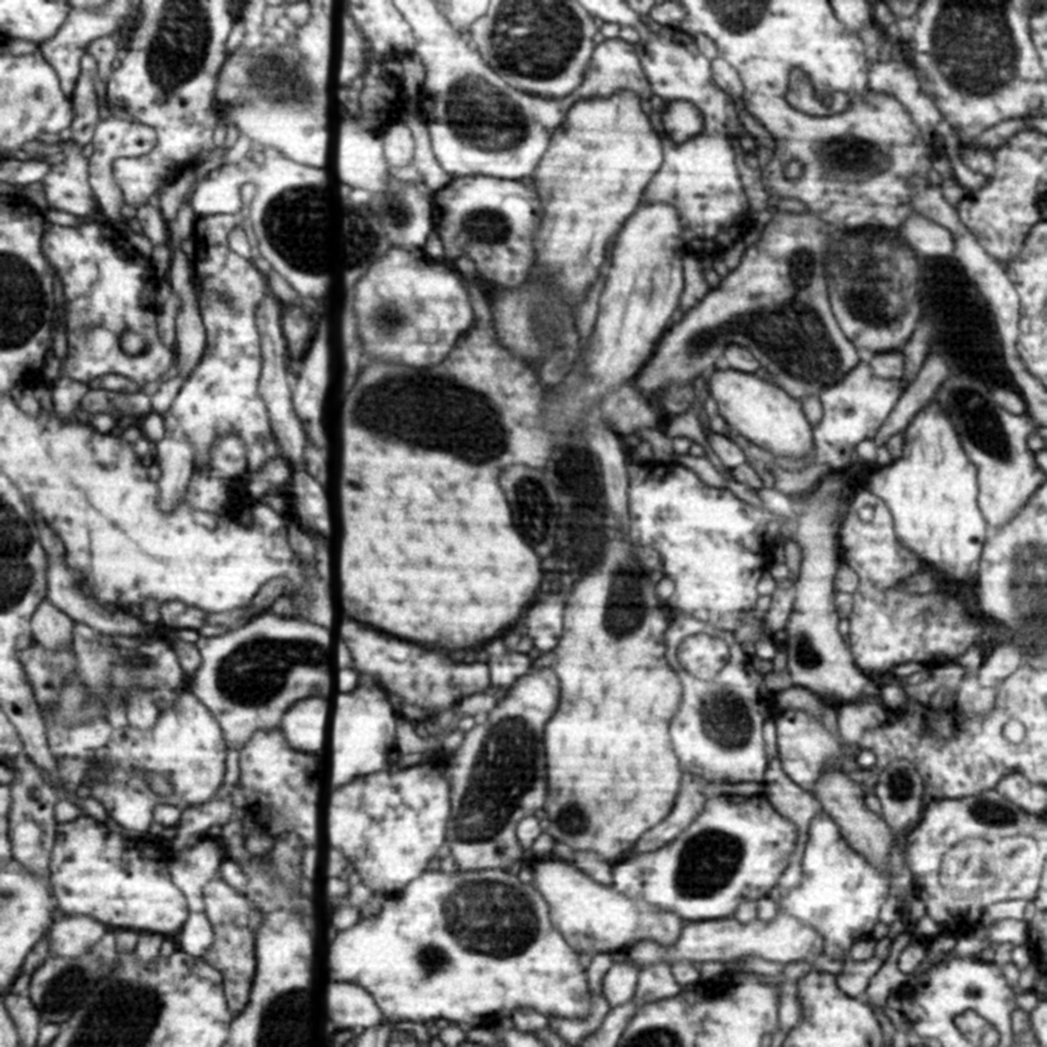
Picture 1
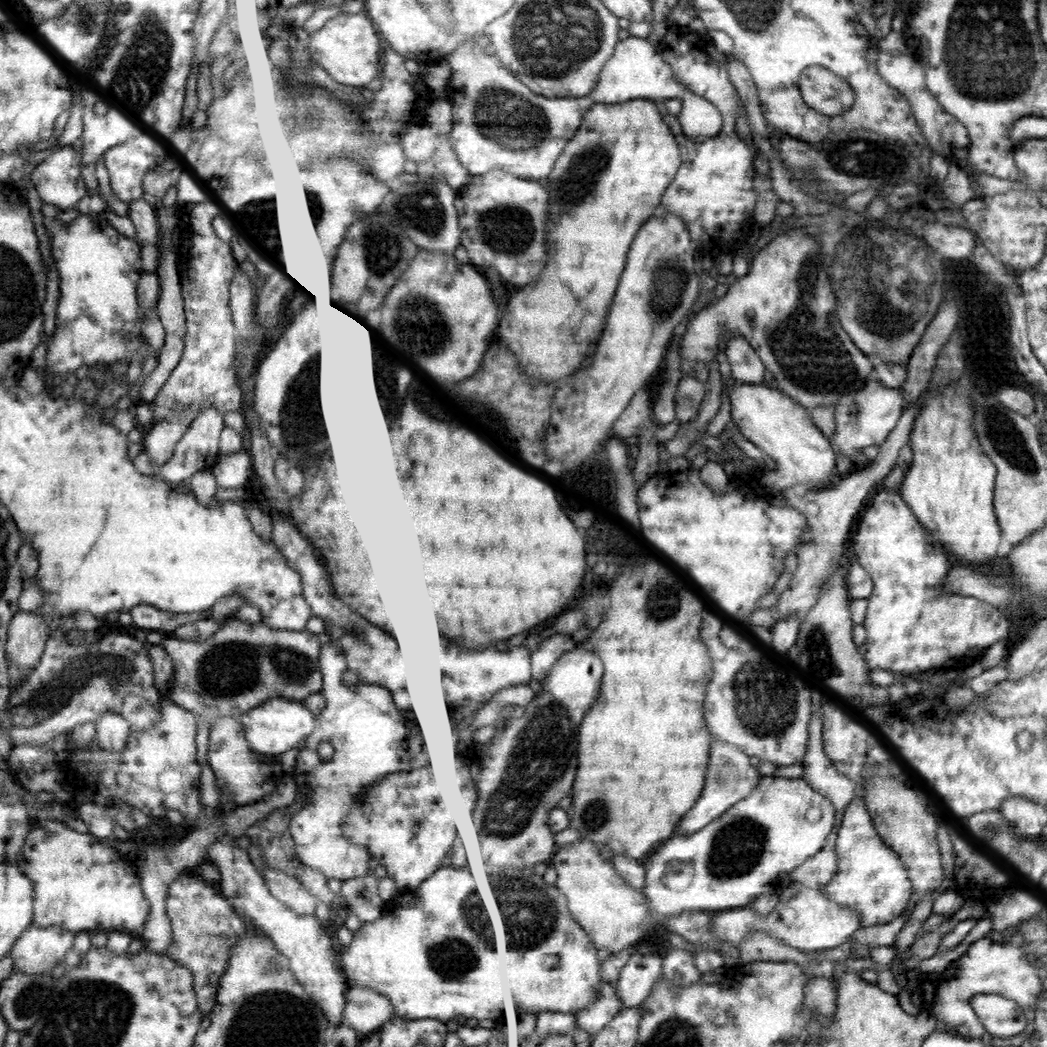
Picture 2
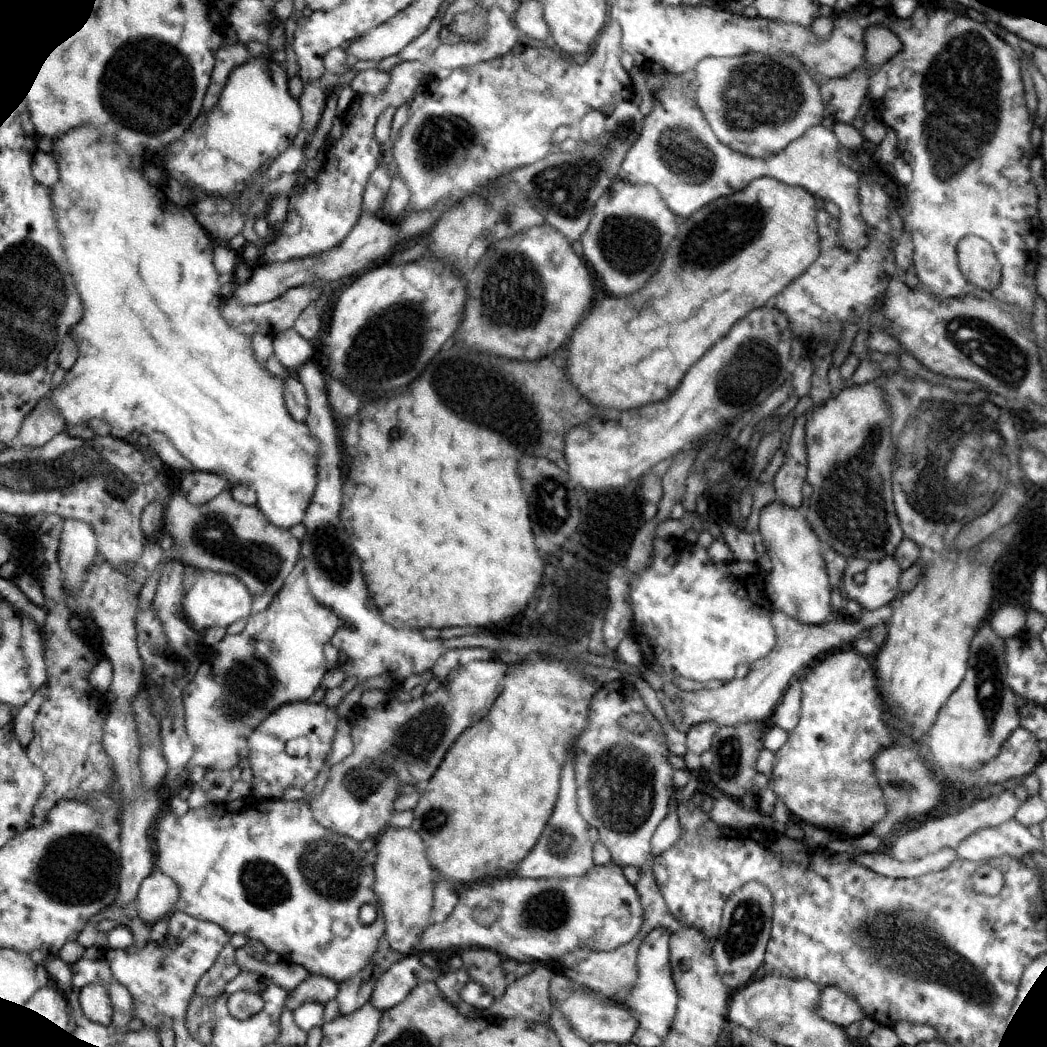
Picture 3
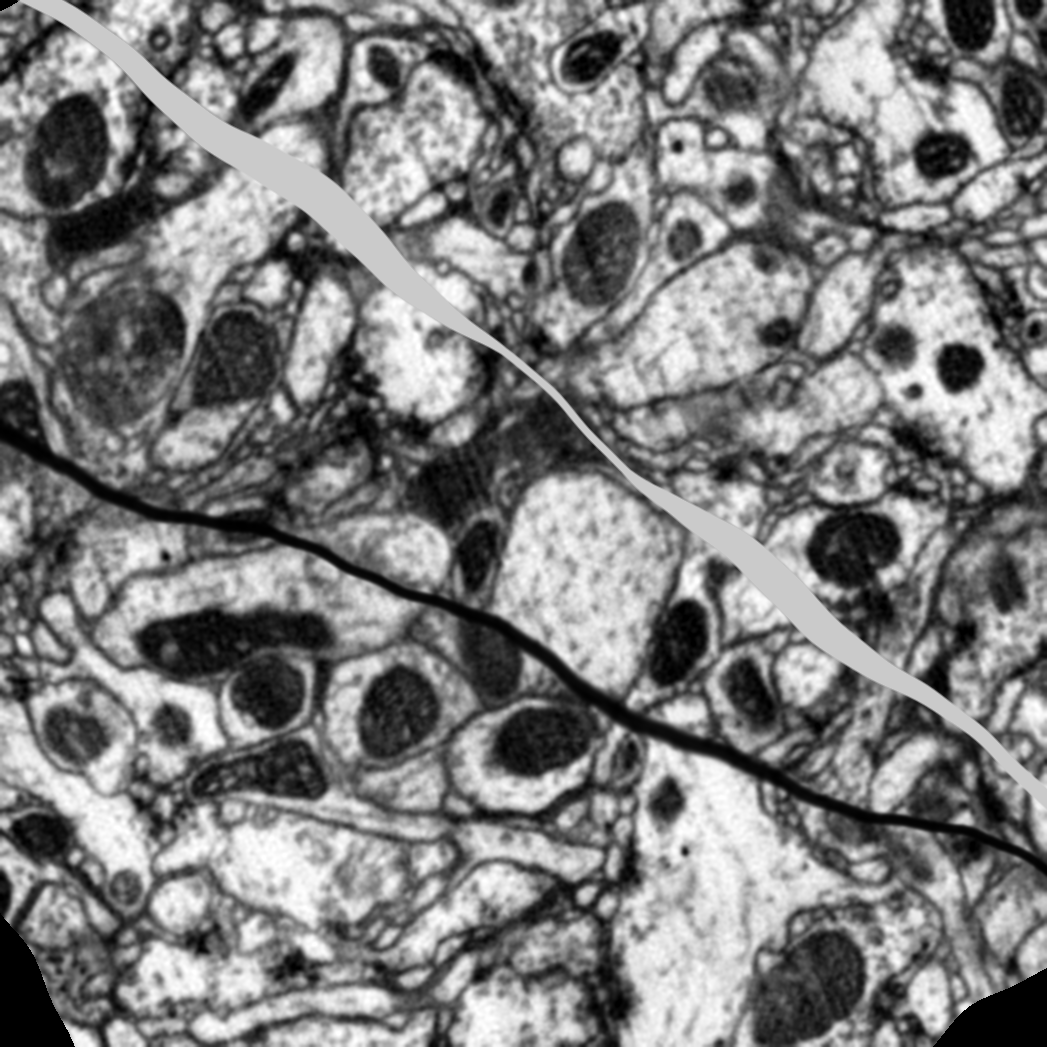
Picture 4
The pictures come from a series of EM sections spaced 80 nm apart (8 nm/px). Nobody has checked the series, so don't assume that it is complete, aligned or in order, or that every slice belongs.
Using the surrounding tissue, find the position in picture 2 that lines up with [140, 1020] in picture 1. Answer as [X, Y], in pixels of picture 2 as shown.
[107, 1024]

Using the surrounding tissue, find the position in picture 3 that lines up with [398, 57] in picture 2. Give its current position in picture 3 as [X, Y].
[617, 48]

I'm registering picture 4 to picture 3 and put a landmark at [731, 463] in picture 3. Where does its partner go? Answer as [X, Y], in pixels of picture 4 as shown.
[308, 472]

